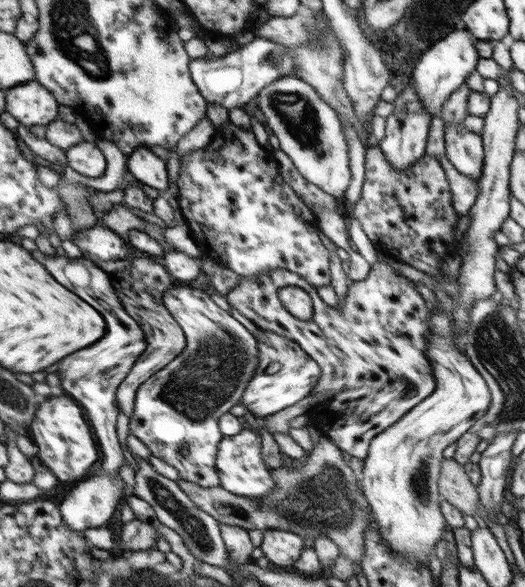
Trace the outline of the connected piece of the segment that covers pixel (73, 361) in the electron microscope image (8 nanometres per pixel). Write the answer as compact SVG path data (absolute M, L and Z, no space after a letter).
M32 250L32 258L36 258L36 262L40 262L44 270L48 270L52 278L56 278L56 282L60 282L62 286L68 286L68 290L76 290L76 294L80 294L80 298L84 298L84 302L95 307L106 320L107 328L104 336L92 345L85 346L82 352L76 352L64 358L64 362L58 364L58 376L60 374L64 376L64 380L60 376L62 390L68 394L68 397L73 398L74 402L83 406L95 430L103 454L98 472L118 473L118 468L122 464L122 450L120 450L116 430L114 430L116 416L118 416L117 402L114 402L114 390L118 388L142 353L146 352L144 334L120 305L110 283L111 275L96 267L92 260L84 256L74 259L65 255L42 256L38 250Z

